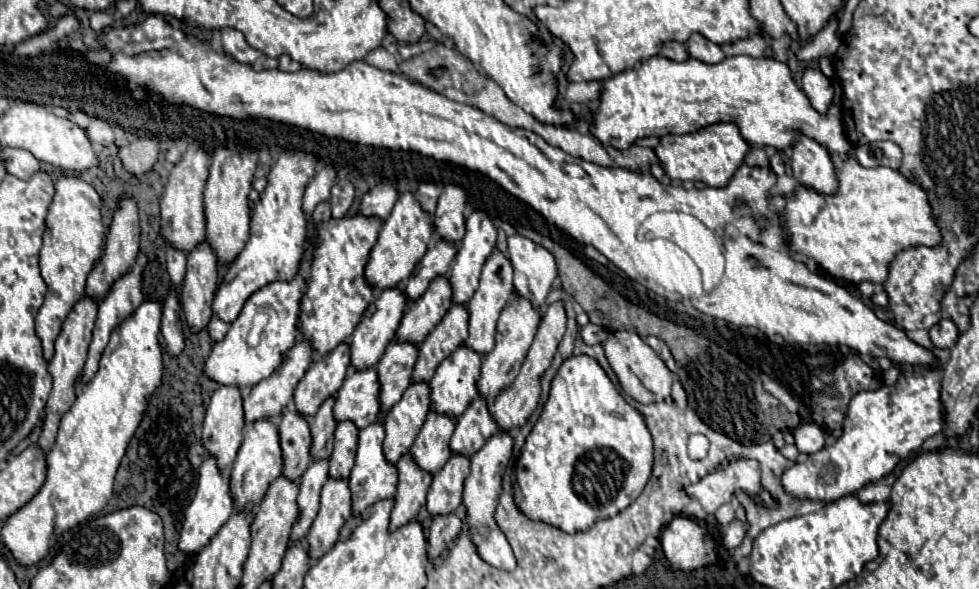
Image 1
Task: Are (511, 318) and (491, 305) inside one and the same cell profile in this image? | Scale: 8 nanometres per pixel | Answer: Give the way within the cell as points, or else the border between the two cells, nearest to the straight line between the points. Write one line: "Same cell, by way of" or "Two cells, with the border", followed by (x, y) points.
Two cells, with the border (483, 355), (489, 354), (494, 349), (498, 320), (500, 319), (502, 310), (508, 305), (508, 302), (515, 296), (515, 294)

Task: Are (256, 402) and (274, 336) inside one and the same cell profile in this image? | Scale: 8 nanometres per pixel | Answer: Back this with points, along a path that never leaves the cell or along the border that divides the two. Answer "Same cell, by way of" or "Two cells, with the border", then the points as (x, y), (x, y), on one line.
Two cells, with the border (251, 387), (264, 380), (264, 378), (269, 378), (280, 367), (284, 354), (295, 344)

